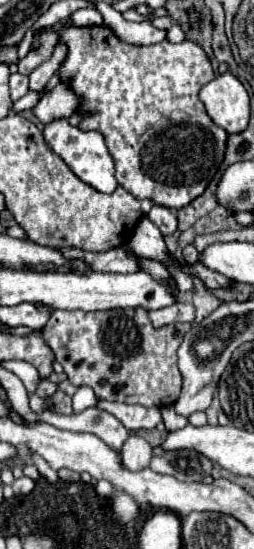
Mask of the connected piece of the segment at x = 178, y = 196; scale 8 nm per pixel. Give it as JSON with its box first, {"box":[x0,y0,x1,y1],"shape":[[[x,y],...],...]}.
{"box":[53,22,227,208],"shape":[[[57,22],[53,28],[61,30],[61,40],[67,42],[67,46],[69,46],[69,54],[67,54],[63,66],[61,66],[61,80],[71,80],[73,90],[77,92],[77,96],[81,96],[81,110],[93,112],[93,116],[91,116],[91,118],[85,118],[79,126],[81,126],[83,130],[99,130],[99,132],[105,136],[107,148],[109,148],[109,152],[111,152],[111,156],[113,156],[113,160],[115,160],[117,182],[119,182],[125,190],[129,190],[135,198],[141,198],[141,200],[143,200],[143,198],[149,198],[149,200],[153,200],[155,204],[161,204],[161,206],[167,206],[167,208],[183,208],[183,206],[187,206],[193,198],[197,198],[197,196],[207,188],[207,184],[209,184],[211,178],[215,176],[215,172],[217,172],[217,168],[219,168],[219,164],[221,164],[221,160],[223,160],[225,142],[227,142],[227,132],[225,132],[221,126],[217,126],[217,124],[209,118],[209,114],[207,114],[203,102],[199,100],[199,90],[201,90],[201,86],[215,78],[215,72],[213,72],[211,62],[209,62],[207,54],[203,52],[203,48],[197,46],[195,42],[189,42],[189,40],[185,40],[185,42],[181,42],[181,44],[171,44],[171,42],[163,40],[163,42],[153,44],[153,46],[131,46],[131,44],[119,40],[107,26],[65,28],[65,22]]]}

